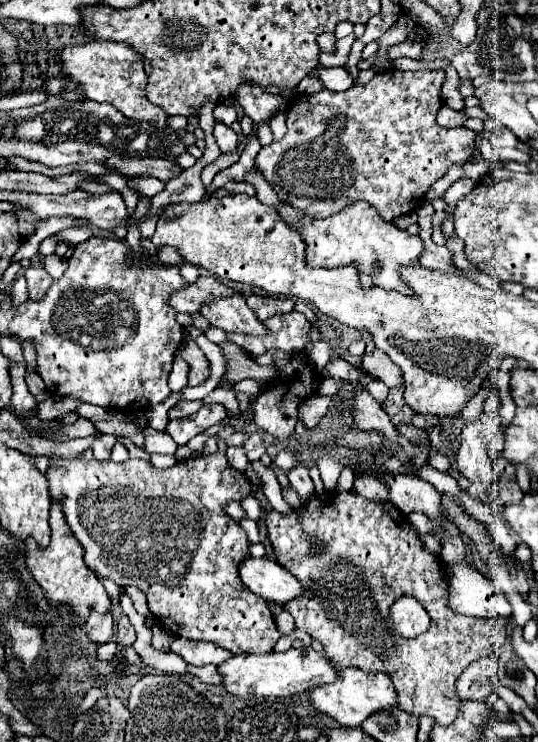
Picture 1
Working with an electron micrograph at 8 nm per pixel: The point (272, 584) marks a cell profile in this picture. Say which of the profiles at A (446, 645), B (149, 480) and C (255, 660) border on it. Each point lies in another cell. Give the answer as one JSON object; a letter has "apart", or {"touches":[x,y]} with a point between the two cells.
{"A":{"touches":[295,577]},"B":{"touches":[243,582]},"C":"apart"}

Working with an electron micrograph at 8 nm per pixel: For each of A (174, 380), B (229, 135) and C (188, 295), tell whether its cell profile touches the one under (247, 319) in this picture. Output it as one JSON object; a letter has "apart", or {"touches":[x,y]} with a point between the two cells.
{"A":"apart","B":"apart","C":{"touches":[218,298]}}

